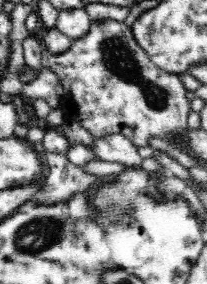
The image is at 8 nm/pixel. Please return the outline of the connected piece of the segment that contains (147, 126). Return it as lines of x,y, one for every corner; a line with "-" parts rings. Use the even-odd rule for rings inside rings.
103,18
103,20
91,20
90,29
81,38
72,39
72,44
68,51
65,51
58,55
53,55
43,46
41,47
41,59
43,67
47,67
59,77
61,84
63,85
64,98
60,101
60,109
67,115
65,119
66,125
72,122
78,122
79,126
82,126
85,130
89,131
94,138
103,138
107,134
123,134
126,136
135,146
147,147
147,138
151,136
159,136
163,138
167,132
170,134
183,134
187,132
187,112
189,112
190,103
185,98
187,89
183,83
181,83
181,77
178,73
171,73
165,70
159,69
149,59
149,55
141,48
141,45
137,44
135,37
133,36
131,27
124,22
113,20
112,18

